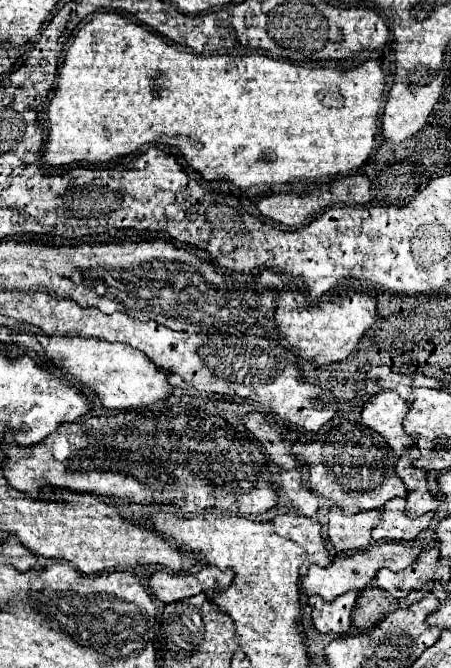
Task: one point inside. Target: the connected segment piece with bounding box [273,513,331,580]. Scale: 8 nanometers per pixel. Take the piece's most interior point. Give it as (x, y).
(307, 532)

